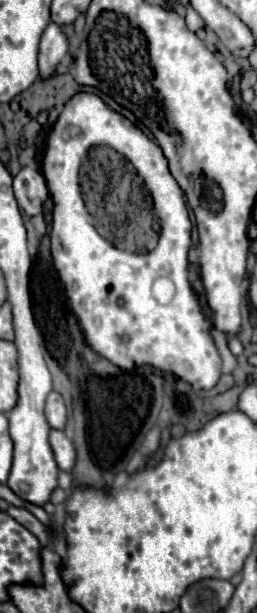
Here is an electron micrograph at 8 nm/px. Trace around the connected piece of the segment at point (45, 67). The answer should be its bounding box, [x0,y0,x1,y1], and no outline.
[39,22,69,76]

